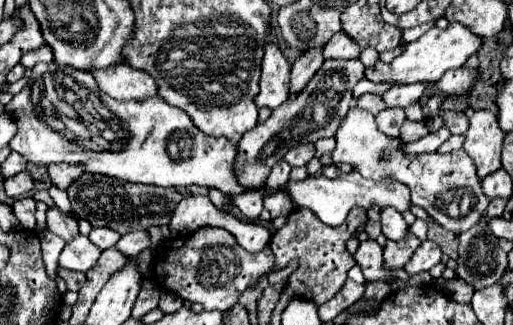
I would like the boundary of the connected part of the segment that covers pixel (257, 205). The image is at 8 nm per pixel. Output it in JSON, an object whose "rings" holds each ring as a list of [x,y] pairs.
{"rings":[[[249,191],[249,193],[241,193],[243,197],[235,197],[235,205],[239,207],[239,211],[249,217],[249,215],[255,215],[255,217],[249,217],[249,219],[257,219],[263,211],[263,193],[261,191]]]}

